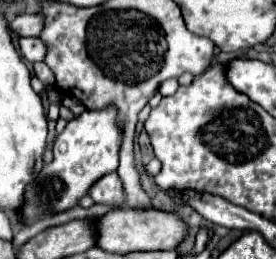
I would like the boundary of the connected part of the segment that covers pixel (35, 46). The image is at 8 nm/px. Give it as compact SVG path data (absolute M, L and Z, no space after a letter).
M20 38L20 54L30 62L38 62L44 58L46 46L40 38Z

